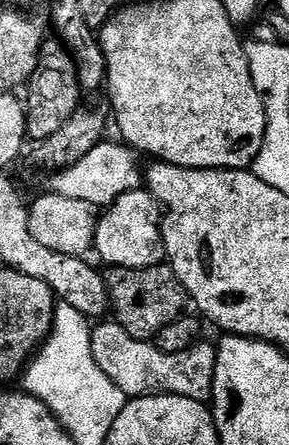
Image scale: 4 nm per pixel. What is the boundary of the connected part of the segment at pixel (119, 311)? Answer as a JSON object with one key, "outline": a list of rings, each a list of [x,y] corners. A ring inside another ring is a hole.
{"outline":[[[167,264],[150,268],[113,266],[107,271],[106,281],[111,313],[132,338],[155,339],[156,334],[166,328],[166,324],[182,317],[190,302],[183,284]]]}

